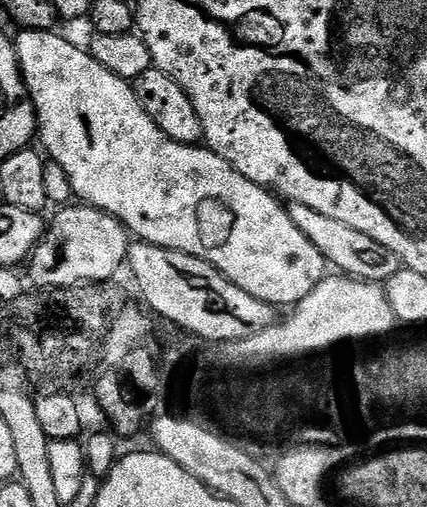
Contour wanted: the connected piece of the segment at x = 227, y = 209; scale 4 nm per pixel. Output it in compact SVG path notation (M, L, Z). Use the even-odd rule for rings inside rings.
M18 30L16 45L18 63L22 68L22 79L26 82L26 91L34 101L34 111L38 114L40 142L42 138L43 144L50 149L49 157L56 164L60 164L60 168L64 168L64 172L68 172L68 180L74 189L75 199L120 220L135 239L148 244L156 244L160 248L184 252L188 256L196 256L200 260L212 264L229 282L236 284L236 288L244 288L244 292L248 292L248 296L256 296L256 300L264 300L275 308L281 308L281 306L290 308L303 301L327 276L328 263L322 259L320 252L316 252L316 248L308 240L308 236L304 236L304 232L300 232L300 228L296 228L296 224L292 224L287 207L271 191L252 184L252 180L244 180L244 176L240 176L234 171L232 164L228 164L220 156L213 154L211 150L206 149L205 145L181 146L176 140L164 136L164 132L160 132L160 128L156 128L156 124L152 124L148 112L144 112L144 108L140 108L140 100L136 100L133 85L127 79L108 72L108 68L104 68L104 64L96 64L89 49L82 47L81 50L76 43L61 38L58 32L40 32L39 30Z

